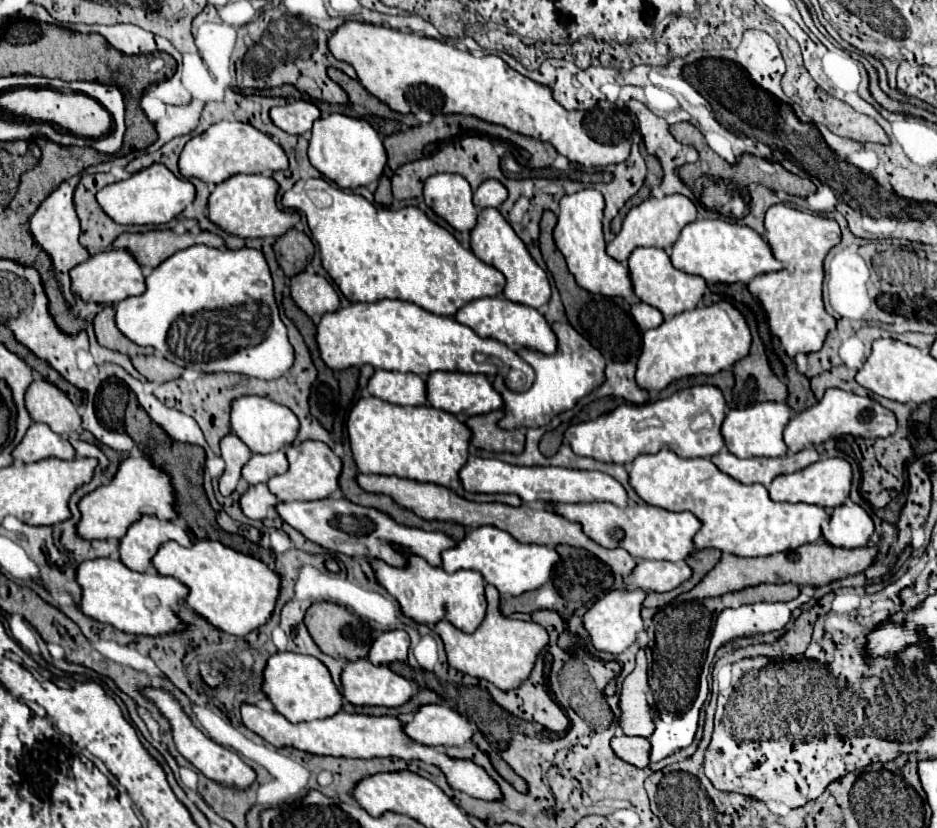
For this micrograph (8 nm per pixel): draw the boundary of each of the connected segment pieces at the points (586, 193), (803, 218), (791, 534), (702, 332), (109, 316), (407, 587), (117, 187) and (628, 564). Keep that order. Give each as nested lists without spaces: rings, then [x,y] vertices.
[[[584,189],[574,195],[564,195],[560,201],[558,223],[552,233],[554,243],[564,255],[570,273],[582,289],[604,297],[634,299],[628,267],[606,255],[606,243],[602,237],[602,209],[604,199],[596,189]]]
[[[772,205],[764,217],[766,241],[778,261],[786,261],[788,267],[778,273],[758,275],[748,283],[748,291],[758,299],[764,309],[770,333],[780,339],[782,351],[794,359],[798,353],[814,353],[822,349],[822,343],[830,329],[836,327],[832,315],[826,313],[822,303],[822,261],[826,253],[840,243],[840,227],[832,219],[820,215],[802,213],[786,205]]]
[[[666,449],[656,455],[640,455],[630,465],[628,481],[648,505],[694,513],[702,523],[692,539],[698,549],[712,547],[738,557],[764,557],[814,543],[822,537],[822,521],[826,519],[822,507],[776,503],[768,497],[764,485],[744,485],[718,471],[710,459],[682,459]]]
[[[726,301],[684,311],[644,333],[642,351],[636,361],[636,385],[644,391],[662,391],[682,377],[714,375],[722,369],[730,369],[734,361],[746,357],[750,341],[750,329],[744,317]]]
[[[106,305],[96,317],[94,317],[94,333],[96,339],[102,347],[124,353],[128,357],[136,357],[136,355],[152,355],[154,349],[150,347],[140,347],[134,345],[132,341],[126,341],[126,337],[122,337],[122,333],[118,333],[116,325],[114,325],[114,309],[110,305]]]
[[[392,545],[394,551],[406,555],[406,567],[392,567],[382,559],[368,559],[372,571],[376,575],[378,585],[382,585],[400,605],[404,617],[412,619],[418,625],[436,625],[440,621],[450,621],[464,633],[476,631],[486,613],[486,597],[484,597],[484,579],[478,571],[460,569],[456,573],[446,573],[442,567],[432,567],[422,557],[408,553],[400,545]]]
[[[162,163],[134,173],[126,181],[116,181],[96,193],[102,211],[120,225],[162,225],[180,215],[194,201],[194,185],[188,179],[178,179]]]
[[[358,473],[356,481],[364,491],[388,495],[400,507],[410,509],[418,517],[428,519],[428,521],[432,521],[432,519],[454,521],[458,525],[464,525],[466,529],[492,525],[496,529],[508,531],[518,543],[536,543],[536,545],[548,545],[548,547],[556,547],[560,543],[566,543],[566,545],[572,545],[572,547],[582,547],[582,549],[590,551],[592,555],[596,555],[600,561],[604,561],[612,569],[614,575],[622,575],[622,577],[626,577],[626,573],[630,573],[630,569],[634,569],[634,565],[636,565],[634,557],[630,557],[624,549],[602,549],[600,545],[594,545],[594,541],[590,541],[582,533],[582,529],[578,529],[578,525],[566,521],[564,517],[558,517],[556,513],[550,513],[548,509],[530,509],[526,505],[510,507],[510,505],[504,505],[504,503],[474,503],[474,501],[468,501],[468,499],[456,495],[454,491],[450,491],[442,485],[430,485],[430,483],[410,481],[410,479],[402,479],[402,477]]]

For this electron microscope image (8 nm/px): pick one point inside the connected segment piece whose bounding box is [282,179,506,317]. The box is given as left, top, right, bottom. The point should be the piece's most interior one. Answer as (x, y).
(371, 253)

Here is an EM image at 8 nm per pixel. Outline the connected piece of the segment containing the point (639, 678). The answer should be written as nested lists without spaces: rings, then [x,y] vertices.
[[[640,649],[636,655],[636,667],[622,681],[622,689],[620,689],[618,727],[624,731],[624,735],[648,737],[654,731],[646,691],[648,691],[646,657],[644,657],[644,649]]]

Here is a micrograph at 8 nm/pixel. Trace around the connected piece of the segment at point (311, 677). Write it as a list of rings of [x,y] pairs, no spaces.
[[[276,653],[266,661],[262,671],[262,693],[272,703],[274,711],[284,715],[290,723],[332,717],[342,707],[342,695],[332,683],[328,669],[316,657],[300,653]]]

